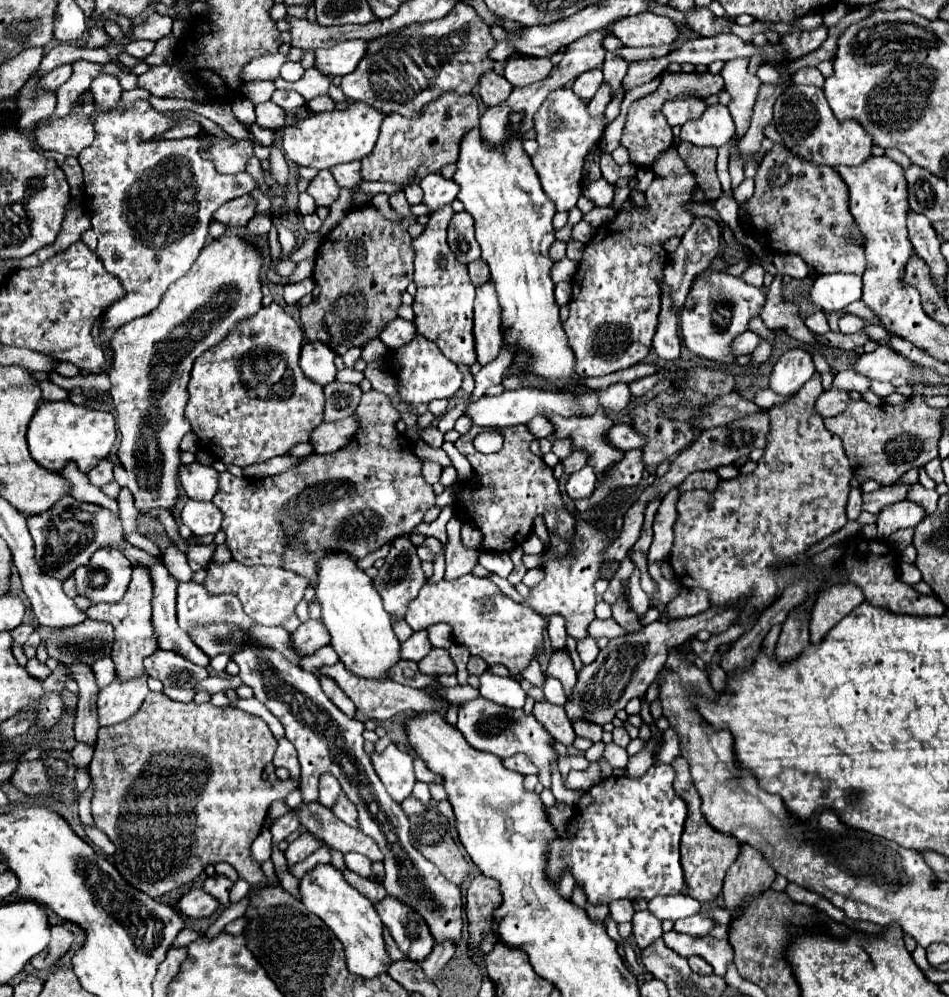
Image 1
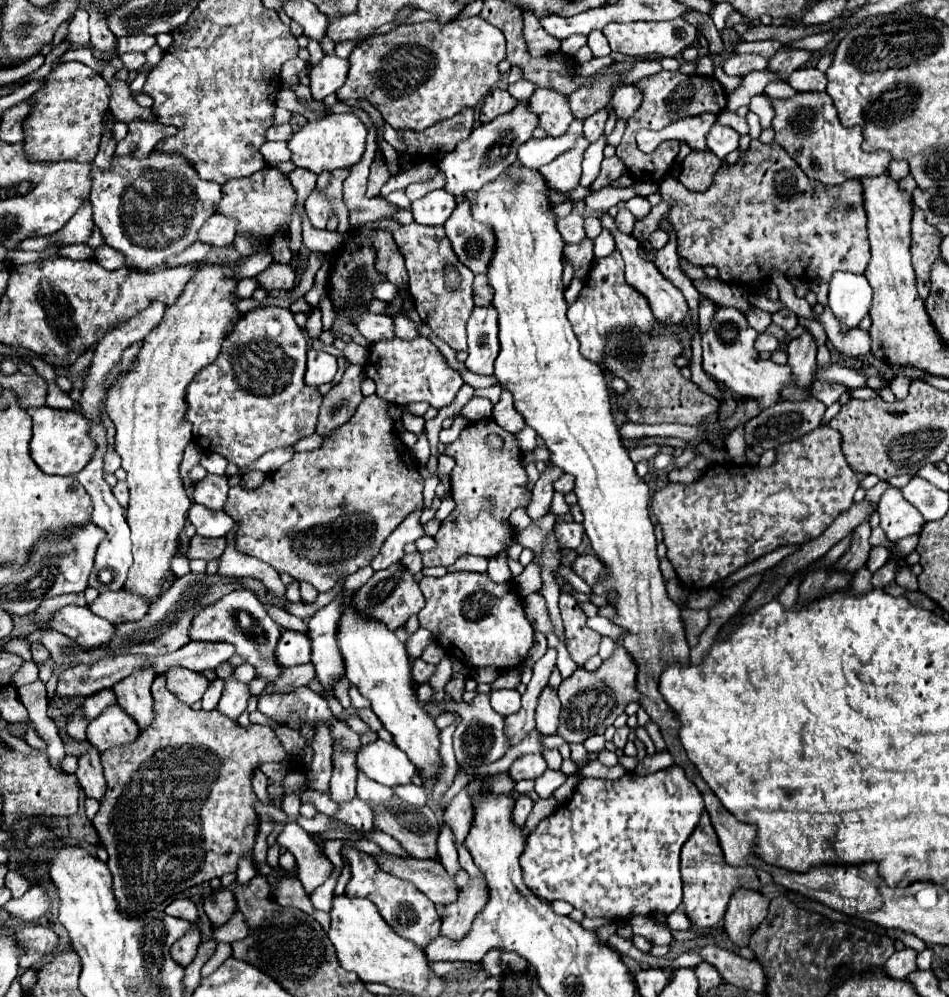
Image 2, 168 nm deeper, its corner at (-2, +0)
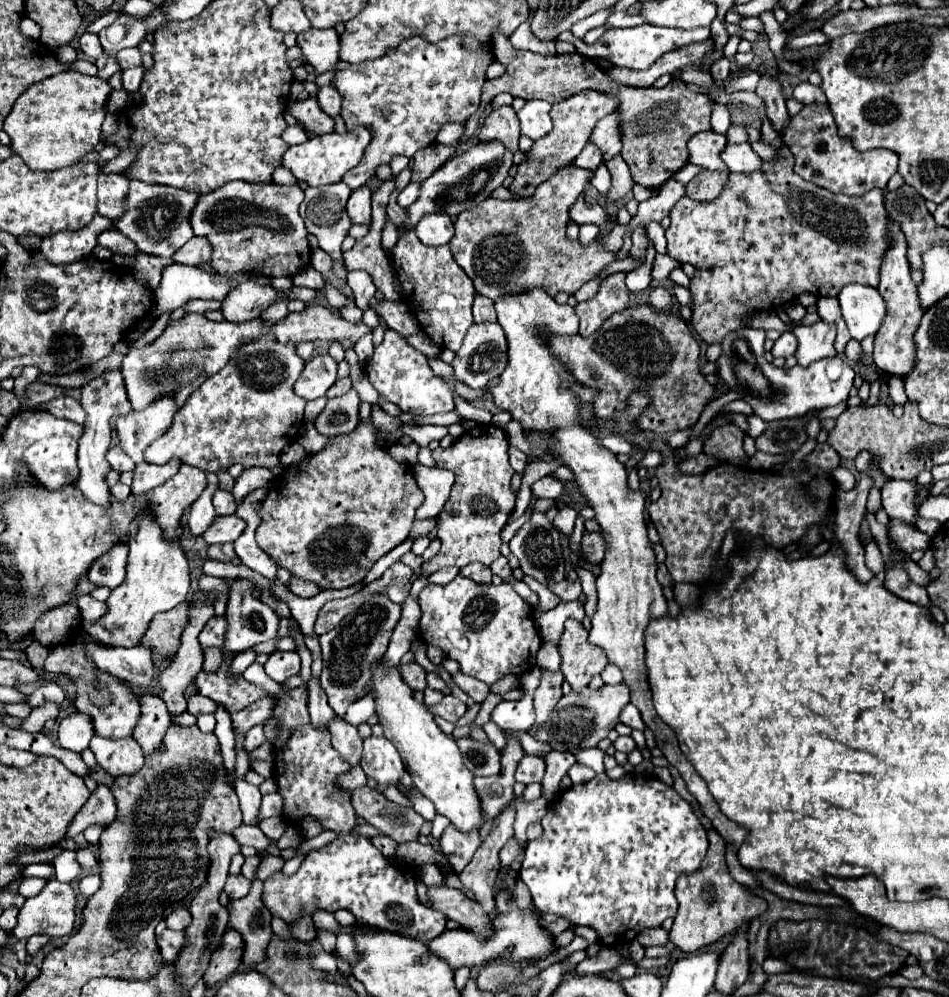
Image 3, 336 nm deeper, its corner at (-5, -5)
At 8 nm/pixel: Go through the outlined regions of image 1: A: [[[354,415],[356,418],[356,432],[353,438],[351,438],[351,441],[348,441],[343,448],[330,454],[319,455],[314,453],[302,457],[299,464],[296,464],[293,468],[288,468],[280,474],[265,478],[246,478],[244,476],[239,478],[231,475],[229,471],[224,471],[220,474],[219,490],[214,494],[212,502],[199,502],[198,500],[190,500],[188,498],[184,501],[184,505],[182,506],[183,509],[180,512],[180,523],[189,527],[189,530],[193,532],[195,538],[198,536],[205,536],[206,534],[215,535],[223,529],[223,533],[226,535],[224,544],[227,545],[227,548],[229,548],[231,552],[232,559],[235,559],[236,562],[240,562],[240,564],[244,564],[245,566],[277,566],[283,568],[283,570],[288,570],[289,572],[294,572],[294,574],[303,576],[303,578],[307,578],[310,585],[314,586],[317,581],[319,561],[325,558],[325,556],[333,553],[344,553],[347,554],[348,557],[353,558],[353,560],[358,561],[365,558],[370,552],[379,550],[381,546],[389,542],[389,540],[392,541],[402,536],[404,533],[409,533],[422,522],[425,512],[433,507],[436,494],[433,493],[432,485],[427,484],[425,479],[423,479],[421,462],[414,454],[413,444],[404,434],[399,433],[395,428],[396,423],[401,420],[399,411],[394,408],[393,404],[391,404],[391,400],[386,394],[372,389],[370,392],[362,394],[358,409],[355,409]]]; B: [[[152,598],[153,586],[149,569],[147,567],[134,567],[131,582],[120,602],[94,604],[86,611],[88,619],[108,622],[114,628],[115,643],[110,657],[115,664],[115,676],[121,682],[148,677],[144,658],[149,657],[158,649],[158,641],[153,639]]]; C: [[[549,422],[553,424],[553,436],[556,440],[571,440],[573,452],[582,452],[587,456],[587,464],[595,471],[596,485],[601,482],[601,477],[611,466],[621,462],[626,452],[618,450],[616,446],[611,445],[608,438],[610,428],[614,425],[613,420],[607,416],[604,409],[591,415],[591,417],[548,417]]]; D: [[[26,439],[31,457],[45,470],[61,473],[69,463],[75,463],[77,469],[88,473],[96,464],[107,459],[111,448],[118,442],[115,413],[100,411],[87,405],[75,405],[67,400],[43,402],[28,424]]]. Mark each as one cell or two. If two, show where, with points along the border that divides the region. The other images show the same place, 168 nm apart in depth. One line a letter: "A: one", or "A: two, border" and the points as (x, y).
A: two, border (212, 501), (222, 514), (222, 528)
B: one
C: one
D: one

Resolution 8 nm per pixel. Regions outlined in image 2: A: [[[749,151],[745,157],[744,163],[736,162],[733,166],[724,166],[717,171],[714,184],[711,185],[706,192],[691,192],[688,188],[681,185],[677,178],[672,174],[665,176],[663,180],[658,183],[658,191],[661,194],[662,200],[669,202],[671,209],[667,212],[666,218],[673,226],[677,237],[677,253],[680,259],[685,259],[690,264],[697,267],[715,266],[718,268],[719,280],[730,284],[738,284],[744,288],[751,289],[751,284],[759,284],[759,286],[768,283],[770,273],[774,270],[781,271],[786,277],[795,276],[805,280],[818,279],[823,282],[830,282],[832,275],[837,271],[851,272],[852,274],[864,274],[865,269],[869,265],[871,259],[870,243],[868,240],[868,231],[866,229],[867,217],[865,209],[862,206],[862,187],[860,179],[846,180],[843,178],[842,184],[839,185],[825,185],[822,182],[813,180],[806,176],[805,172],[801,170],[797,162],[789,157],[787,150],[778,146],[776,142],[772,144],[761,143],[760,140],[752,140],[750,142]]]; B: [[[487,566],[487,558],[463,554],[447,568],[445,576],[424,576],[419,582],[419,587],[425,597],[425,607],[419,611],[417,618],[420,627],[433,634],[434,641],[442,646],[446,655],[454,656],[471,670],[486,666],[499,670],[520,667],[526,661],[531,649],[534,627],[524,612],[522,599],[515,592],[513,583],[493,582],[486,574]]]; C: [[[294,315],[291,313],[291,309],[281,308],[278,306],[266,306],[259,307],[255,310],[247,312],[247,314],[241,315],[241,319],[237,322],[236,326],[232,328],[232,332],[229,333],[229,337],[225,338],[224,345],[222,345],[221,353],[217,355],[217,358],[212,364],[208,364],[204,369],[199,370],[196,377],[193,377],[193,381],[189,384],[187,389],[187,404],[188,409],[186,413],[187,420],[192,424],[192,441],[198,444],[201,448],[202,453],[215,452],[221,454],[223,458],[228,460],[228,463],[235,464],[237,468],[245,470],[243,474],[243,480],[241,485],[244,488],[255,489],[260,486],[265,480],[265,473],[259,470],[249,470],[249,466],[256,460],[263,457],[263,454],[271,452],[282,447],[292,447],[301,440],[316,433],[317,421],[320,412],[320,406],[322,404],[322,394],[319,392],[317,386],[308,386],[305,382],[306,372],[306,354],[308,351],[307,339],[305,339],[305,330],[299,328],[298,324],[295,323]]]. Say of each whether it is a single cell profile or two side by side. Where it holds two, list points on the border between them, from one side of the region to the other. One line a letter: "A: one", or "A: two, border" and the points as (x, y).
A: one
B: two, border (447, 571), (477, 571), (485, 573)
C: one

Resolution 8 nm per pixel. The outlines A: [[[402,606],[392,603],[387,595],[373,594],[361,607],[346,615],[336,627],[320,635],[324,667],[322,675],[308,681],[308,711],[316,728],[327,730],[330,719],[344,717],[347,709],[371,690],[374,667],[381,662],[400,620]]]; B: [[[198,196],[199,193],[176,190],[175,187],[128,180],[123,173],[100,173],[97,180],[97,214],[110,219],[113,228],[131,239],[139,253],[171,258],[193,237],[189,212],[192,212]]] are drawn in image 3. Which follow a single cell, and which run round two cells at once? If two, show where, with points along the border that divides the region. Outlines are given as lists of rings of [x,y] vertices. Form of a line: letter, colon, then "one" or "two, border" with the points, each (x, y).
A: two, border (319, 679), (328, 706), (336, 715)
B: two, border (130, 180), (126, 197), (126, 209), (122, 216), (113, 222)

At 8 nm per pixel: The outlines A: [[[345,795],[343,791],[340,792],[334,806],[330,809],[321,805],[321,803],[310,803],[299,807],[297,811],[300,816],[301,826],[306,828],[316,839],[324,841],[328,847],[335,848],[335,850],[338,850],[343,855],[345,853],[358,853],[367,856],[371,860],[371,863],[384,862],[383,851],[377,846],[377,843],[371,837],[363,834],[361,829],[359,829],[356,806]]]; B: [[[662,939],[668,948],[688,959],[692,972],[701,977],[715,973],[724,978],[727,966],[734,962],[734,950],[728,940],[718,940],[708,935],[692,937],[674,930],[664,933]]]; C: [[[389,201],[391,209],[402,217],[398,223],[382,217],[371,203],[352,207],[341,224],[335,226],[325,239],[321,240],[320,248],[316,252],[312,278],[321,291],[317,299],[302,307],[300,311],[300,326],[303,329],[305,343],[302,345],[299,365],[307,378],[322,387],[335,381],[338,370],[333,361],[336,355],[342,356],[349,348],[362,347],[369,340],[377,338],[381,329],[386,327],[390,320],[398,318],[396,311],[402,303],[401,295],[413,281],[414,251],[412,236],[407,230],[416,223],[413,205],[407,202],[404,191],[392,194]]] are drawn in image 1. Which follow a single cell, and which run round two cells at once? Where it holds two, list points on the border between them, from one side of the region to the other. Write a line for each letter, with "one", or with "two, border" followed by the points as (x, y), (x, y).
A: two, border (330, 809), (341, 821), (358, 829)
B: two, border (687, 958), (691, 955), (699, 955), (711, 966), (714, 972)
C: two, border (305, 340), (307, 339), (312, 342), (320, 341), (336, 354)

